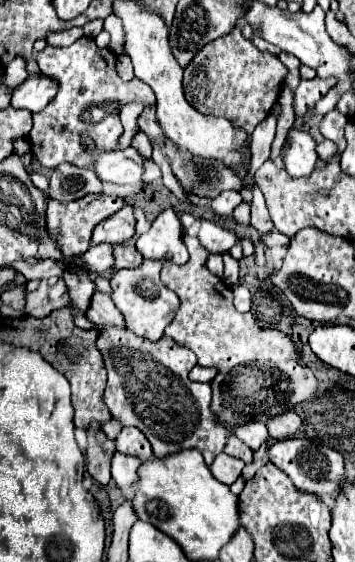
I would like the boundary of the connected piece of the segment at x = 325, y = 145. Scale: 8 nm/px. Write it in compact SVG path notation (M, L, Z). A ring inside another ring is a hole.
M325 139L317 146L317 153L319 155L319 159L321 160L321 163L325 165L333 155L337 153L337 145L333 143L332 141L329 141Z

